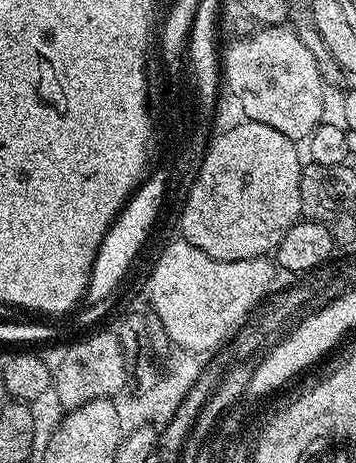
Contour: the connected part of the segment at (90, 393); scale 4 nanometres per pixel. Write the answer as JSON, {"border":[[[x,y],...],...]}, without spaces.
{"border":[[[94,331],[91,337],[86,337],[83,341],[78,341],[75,345],[70,345],[62,353],[62,358],[58,361],[58,369],[52,373],[52,393],[58,396],[58,401],[63,405],[63,410],[69,411],[80,407],[89,401],[95,401],[101,397],[107,399],[117,398],[117,393],[126,385],[126,364],[128,358],[120,347],[117,332],[102,333],[106,331]]]}

